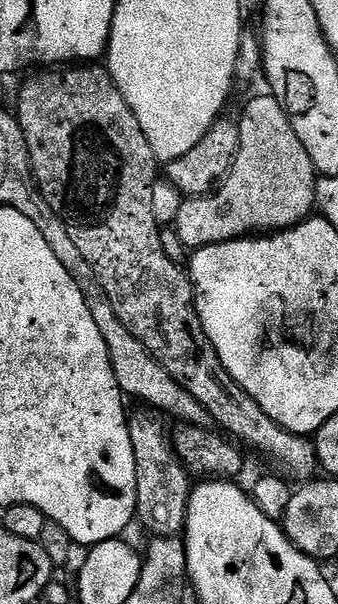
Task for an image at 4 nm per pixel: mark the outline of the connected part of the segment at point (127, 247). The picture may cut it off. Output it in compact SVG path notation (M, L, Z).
M78 63L73 67L50 67L45 71L35 72L38 73L35 77L30 77L23 83L22 90L18 93L16 116L20 131L24 131L24 143L28 147L28 155L30 156L30 169L34 172L34 181L38 184L38 190L41 191L42 197L48 203L50 210L64 223L68 235L72 235L72 243L76 243L80 255L84 255L88 267L92 267L94 278L102 284L102 289L108 295L110 306L116 311L120 323L124 323L124 327L128 327L130 334L136 339L140 339L140 343L144 343L146 350L177 379L180 387L184 387L184 391L188 391L188 395L192 395L192 399L196 399L196 403L200 403L204 407L204 411L208 411L211 422L223 434L233 438L235 442L241 443L243 446L251 445L252 448L259 449L264 456L271 457L283 469L279 470L287 478L293 479L298 483L305 483L311 480L320 469L313 440L310 437L302 437L298 433L288 431L284 427L280 427L272 419L268 419L268 415L264 415L264 411L260 411L260 403L256 403L256 399L252 399L252 395L248 395L236 383L236 379L232 379L232 375L228 375L224 363L220 363L220 355L216 355L216 347L212 347L208 335L204 335L204 327L200 323L200 315L194 306L194 285L190 281L190 274L183 266L172 263L172 259L168 259L168 255L164 255L162 229L159 226L156 215L152 215L152 187L160 179L158 156L152 151L152 143L148 143L144 131L140 131L140 123L137 121L132 107L128 107L124 95L120 95L116 83L111 79L109 68L102 66L101 69L100 66L101 64L98 63Z

